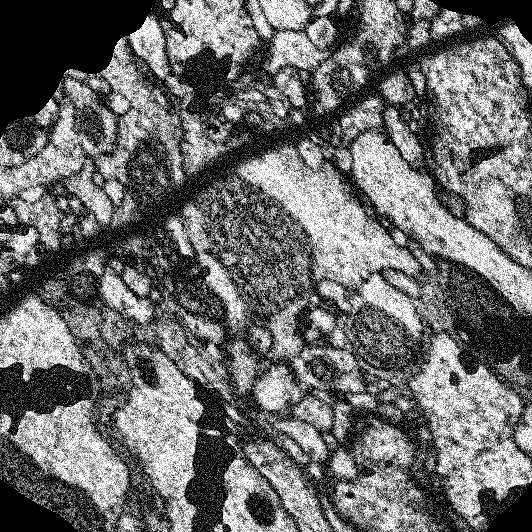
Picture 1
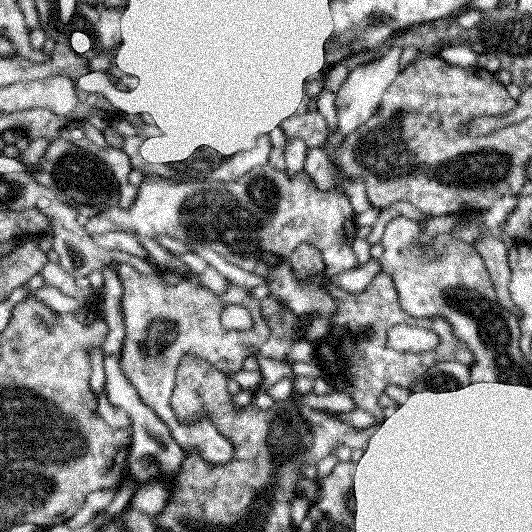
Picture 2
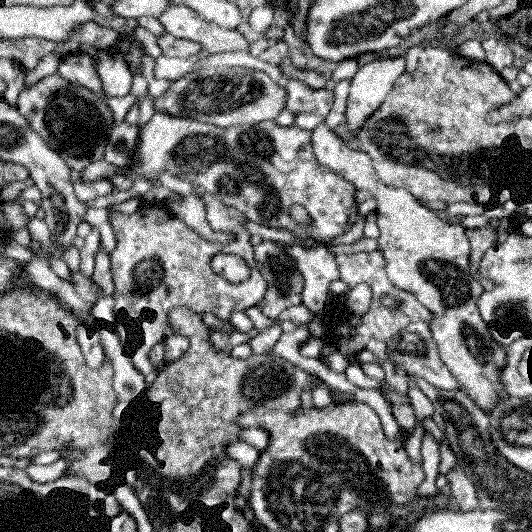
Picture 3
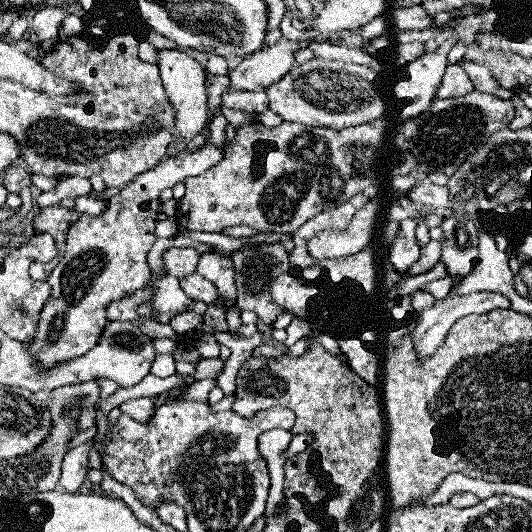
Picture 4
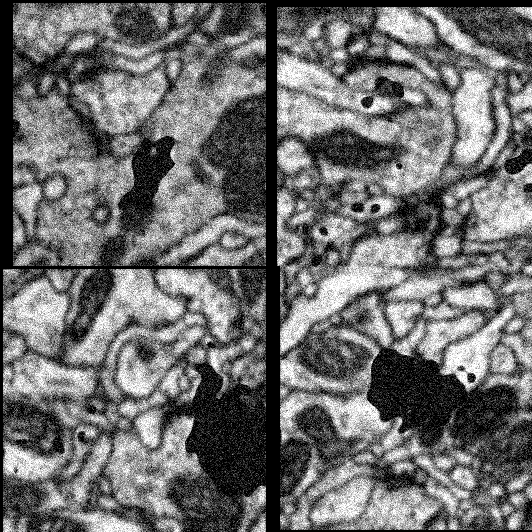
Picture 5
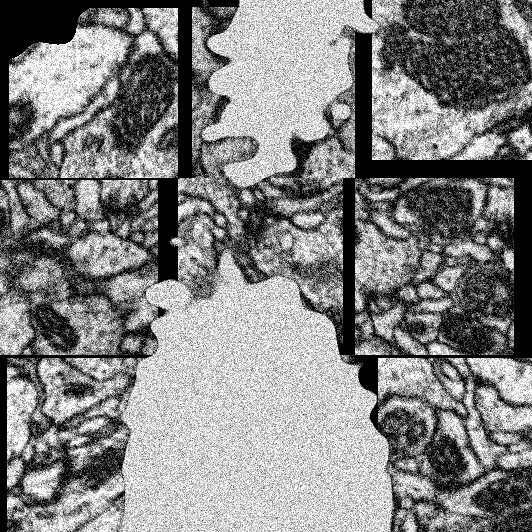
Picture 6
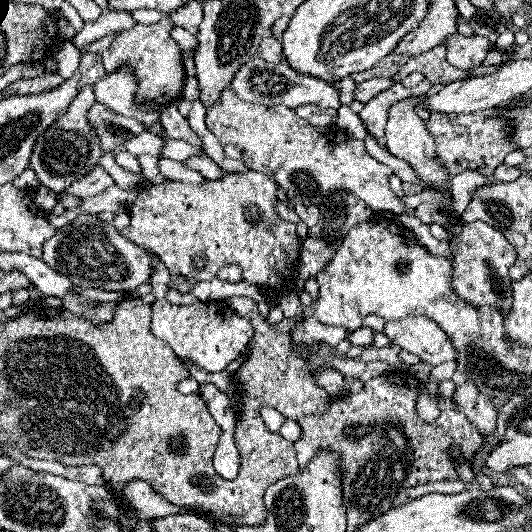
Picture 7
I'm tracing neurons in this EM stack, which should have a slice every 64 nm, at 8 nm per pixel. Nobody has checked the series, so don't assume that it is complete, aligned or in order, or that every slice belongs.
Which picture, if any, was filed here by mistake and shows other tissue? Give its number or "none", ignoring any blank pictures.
1

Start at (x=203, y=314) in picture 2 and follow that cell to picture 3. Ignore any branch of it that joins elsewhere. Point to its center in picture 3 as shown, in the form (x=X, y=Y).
(x=155, y=265)

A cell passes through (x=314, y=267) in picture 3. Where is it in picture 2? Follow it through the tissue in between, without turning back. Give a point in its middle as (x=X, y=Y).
(x=262, y=221)

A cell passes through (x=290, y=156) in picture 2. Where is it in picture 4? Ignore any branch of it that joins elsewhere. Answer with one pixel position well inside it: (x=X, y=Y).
(x=237, y=118)

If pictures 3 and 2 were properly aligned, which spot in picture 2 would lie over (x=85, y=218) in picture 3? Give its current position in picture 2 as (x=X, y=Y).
(x=100, y=264)

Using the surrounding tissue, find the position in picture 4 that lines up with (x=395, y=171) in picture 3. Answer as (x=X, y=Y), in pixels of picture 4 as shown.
(x=148, y=156)

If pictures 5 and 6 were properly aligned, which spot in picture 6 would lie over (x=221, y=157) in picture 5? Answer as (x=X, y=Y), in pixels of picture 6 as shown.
(x=418, y=53)

